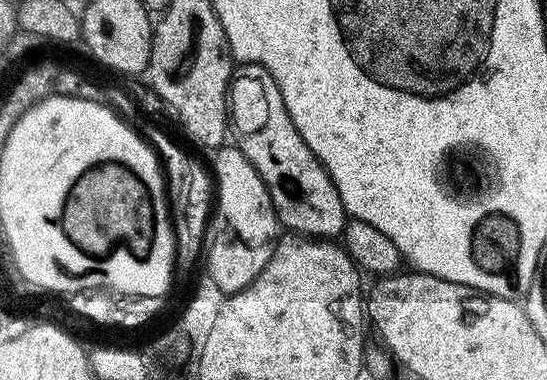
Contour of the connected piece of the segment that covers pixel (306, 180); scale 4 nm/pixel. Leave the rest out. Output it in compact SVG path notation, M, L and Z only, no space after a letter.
M239 64L233 72L234 79L229 89L229 124L233 132L233 144L249 158L253 170L261 174L261 182L269 190L269 198L275 207L275 215L279 217L279 223L284 229L292 233L308 238L339 238L344 235L344 228L349 221L349 213L344 208L341 198L337 194L337 186L331 175L323 169L323 163L313 150L301 138L297 126L293 126L291 116L287 113L285 102L281 98L281 90L269 74L260 64Z

